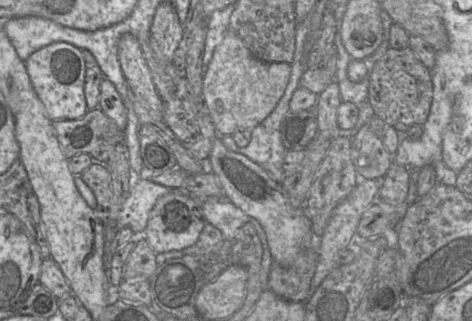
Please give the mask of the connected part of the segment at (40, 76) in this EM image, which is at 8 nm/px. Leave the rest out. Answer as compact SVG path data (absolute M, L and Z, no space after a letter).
M57 42L34 52L24 63L33 89L52 122L77 120L86 115L89 111L84 94L87 66L82 50L69 43Z

